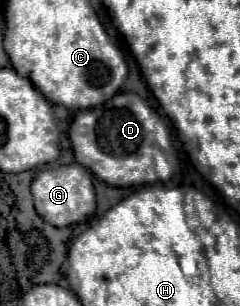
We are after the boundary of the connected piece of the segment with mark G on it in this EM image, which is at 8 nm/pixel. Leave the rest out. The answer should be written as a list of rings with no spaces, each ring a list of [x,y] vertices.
[[[76,162],[50,170],[40,170],[32,180],[32,196],[34,196],[36,212],[56,228],[76,224],[96,210],[92,174],[88,168],[82,168]]]

